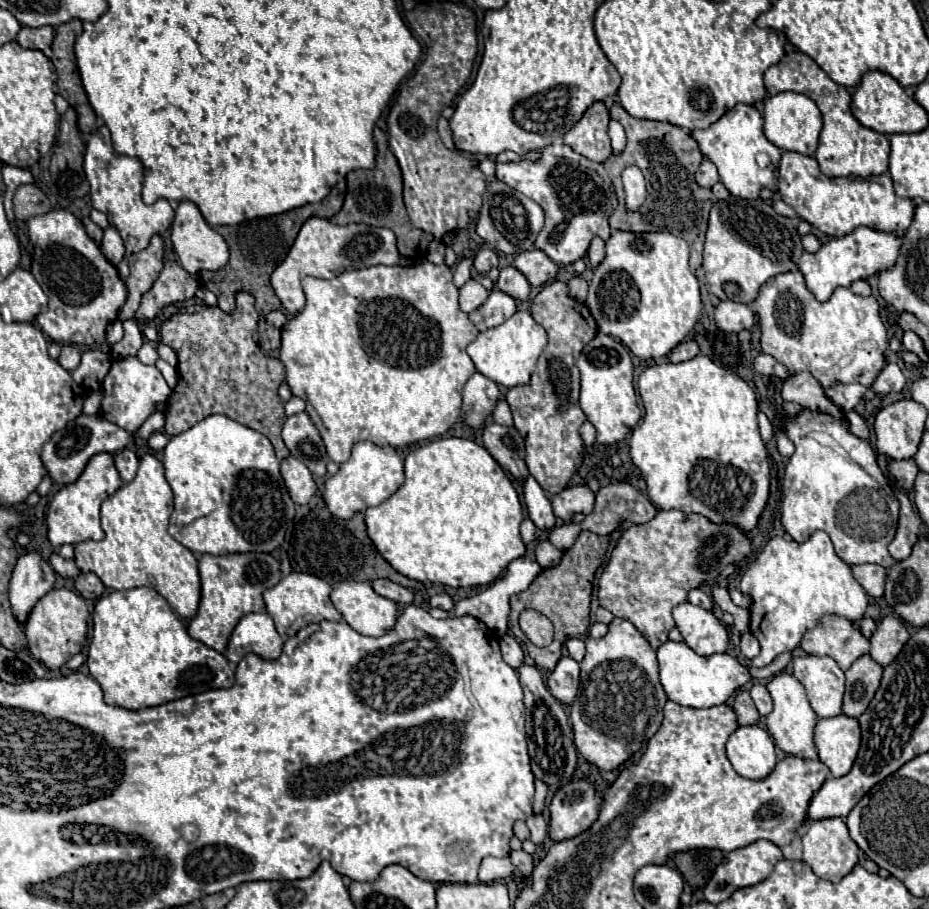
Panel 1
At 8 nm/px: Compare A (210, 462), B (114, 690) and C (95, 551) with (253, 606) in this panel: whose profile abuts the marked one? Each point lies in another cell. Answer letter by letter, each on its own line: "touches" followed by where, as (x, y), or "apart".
A: touches (234, 552)
B: touches (201, 642)
C: touches (200, 590)

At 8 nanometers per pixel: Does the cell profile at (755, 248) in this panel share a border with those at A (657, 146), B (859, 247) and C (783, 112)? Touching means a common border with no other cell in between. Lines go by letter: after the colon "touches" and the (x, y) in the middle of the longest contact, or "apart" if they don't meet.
A: touches (705, 234)
B: touches (797, 261)
C: apart

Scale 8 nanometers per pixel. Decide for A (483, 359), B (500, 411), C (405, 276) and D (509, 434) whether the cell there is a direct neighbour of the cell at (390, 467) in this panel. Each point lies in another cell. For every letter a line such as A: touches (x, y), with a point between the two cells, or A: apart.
A: apart
B: apart
C: touches (370, 442)
D: apart

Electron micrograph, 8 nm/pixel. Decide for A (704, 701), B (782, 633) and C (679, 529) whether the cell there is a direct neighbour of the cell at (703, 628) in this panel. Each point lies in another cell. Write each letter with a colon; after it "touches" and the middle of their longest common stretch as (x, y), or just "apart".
A: touches (701, 654)
B: apart
C: touches (671, 612)

